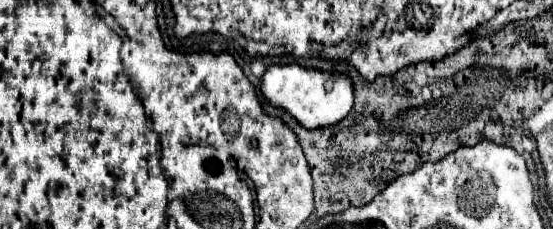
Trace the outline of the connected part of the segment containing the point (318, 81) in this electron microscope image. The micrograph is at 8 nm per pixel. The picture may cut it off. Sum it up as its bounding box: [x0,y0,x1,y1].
[261,65,353,129]

